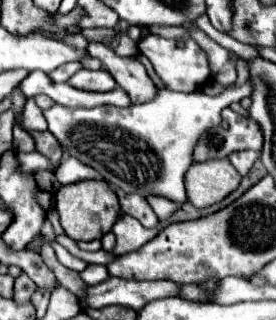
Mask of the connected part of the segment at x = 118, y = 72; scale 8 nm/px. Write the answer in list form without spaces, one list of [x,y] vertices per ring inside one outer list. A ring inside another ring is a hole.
[[[93,42],[89,46],[91,56],[103,62],[103,68],[115,78],[115,82],[129,94],[133,104],[149,102],[157,96],[157,86],[145,72],[143,64],[133,58],[121,58],[111,48],[103,46],[101,42]],[[97,46],[97,48],[95,48]]]

